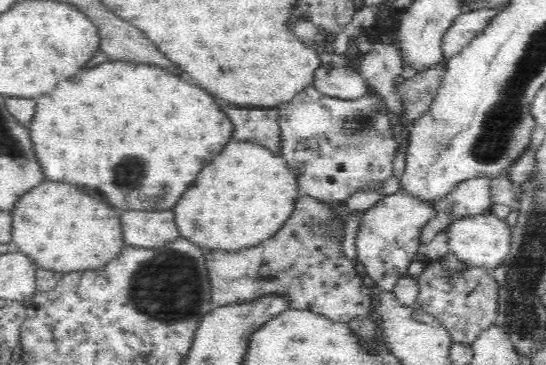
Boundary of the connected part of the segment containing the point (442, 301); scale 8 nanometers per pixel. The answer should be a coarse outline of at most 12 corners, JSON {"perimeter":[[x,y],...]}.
{"perimeter":[[433,260],[417,303],[453,342],[495,324],[499,285],[486,268]]}

